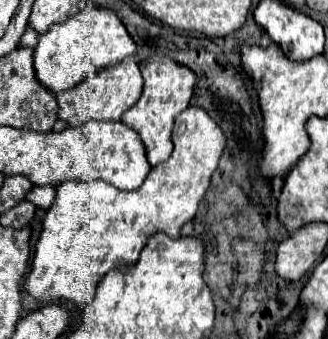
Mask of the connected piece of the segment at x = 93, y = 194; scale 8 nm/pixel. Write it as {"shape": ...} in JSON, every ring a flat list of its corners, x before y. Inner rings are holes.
{"shape":[[190,105,176,117,172,129,172,143,174,151,170,159,158,163,158,167,152,167,146,181,136,191,120,191,104,181,80,181,80,179,70,179,56,187,56,201,52,203,52,207,44,217,44,229,34,247,32,271,24,281,24,289,30,295,34,295,40,301,64,297,74,301,76,305,86,307,94,301,96,287,102,275,114,267,134,263,138,259,140,249,144,247,146,239,152,233,166,231,174,239,180,235,182,225,196,215,198,203,202,201,204,193,210,187,210,177,226,149,226,135,204,107]]}

